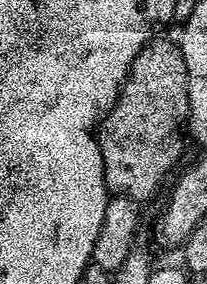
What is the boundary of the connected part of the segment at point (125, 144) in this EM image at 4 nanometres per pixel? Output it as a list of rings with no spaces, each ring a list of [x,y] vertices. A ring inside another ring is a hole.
[[[158,39],[148,43],[141,49],[141,53],[137,53],[117,101],[111,106],[111,111],[97,131],[105,185],[112,196],[124,195],[136,201],[144,201],[166,181],[167,174],[178,165],[179,158],[183,155],[184,127],[191,114],[185,57],[172,40],[170,43],[167,39]]]

